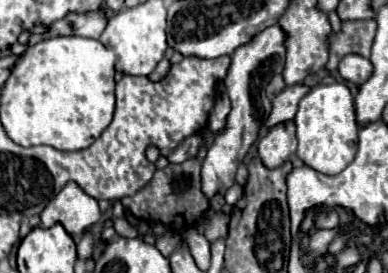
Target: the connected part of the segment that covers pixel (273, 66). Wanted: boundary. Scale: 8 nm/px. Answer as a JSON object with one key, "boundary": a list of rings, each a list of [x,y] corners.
{"boundary":[[[280,25],[266,27],[254,39],[238,47],[232,55],[232,65],[228,69],[228,75],[224,79],[226,93],[232,101],[232,111],[228,115],[228,125],[222,135],[214,139],[210,145],[206,159],[202,163],[202,191],[208,199],[216,191],[226,191],[234,185],[234,173],[238,165],[242,163],[246,151],[258,137],[258,129],[264,125],[264,119],[270,115],[270,99],[266,97],[266,85],[276,73],[282,73],[286,61],[286,31],[282,31]]]}

